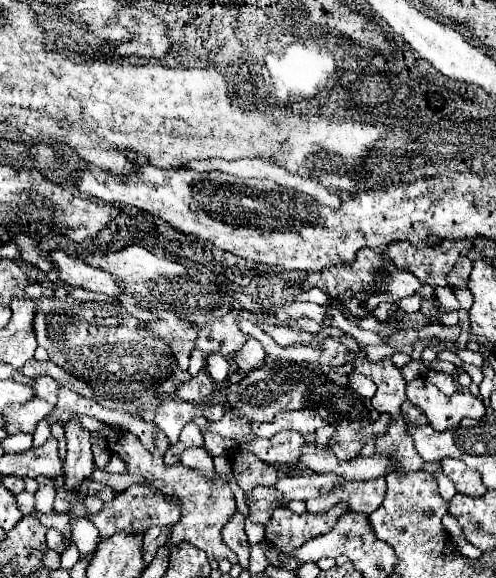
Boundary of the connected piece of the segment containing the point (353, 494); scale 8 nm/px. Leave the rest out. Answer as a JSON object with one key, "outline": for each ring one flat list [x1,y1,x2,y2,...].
{"outline":[[367,480,367,482,347,482,345,486,337,486,333,492,307,500,307,512,319,514,327,512,337,504,345,504,349,512,365,512,371,514,381,506,385,496,385,480]]}

